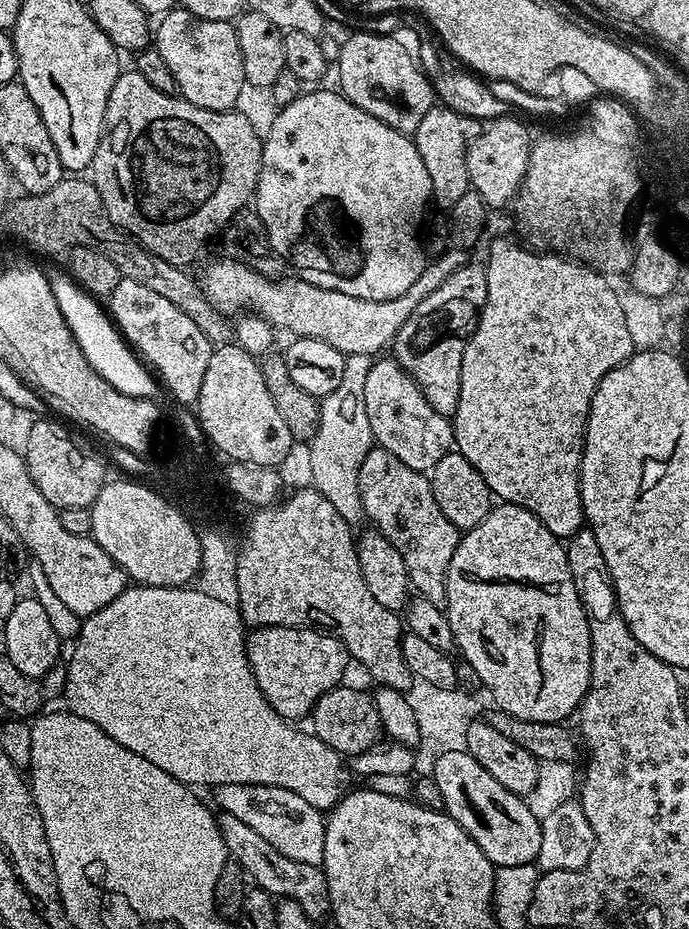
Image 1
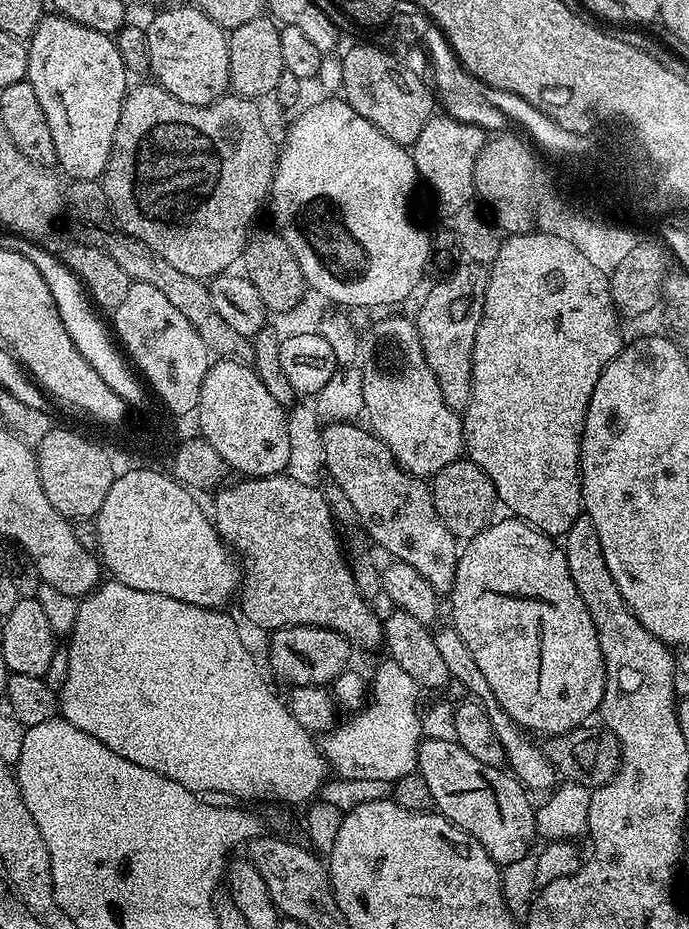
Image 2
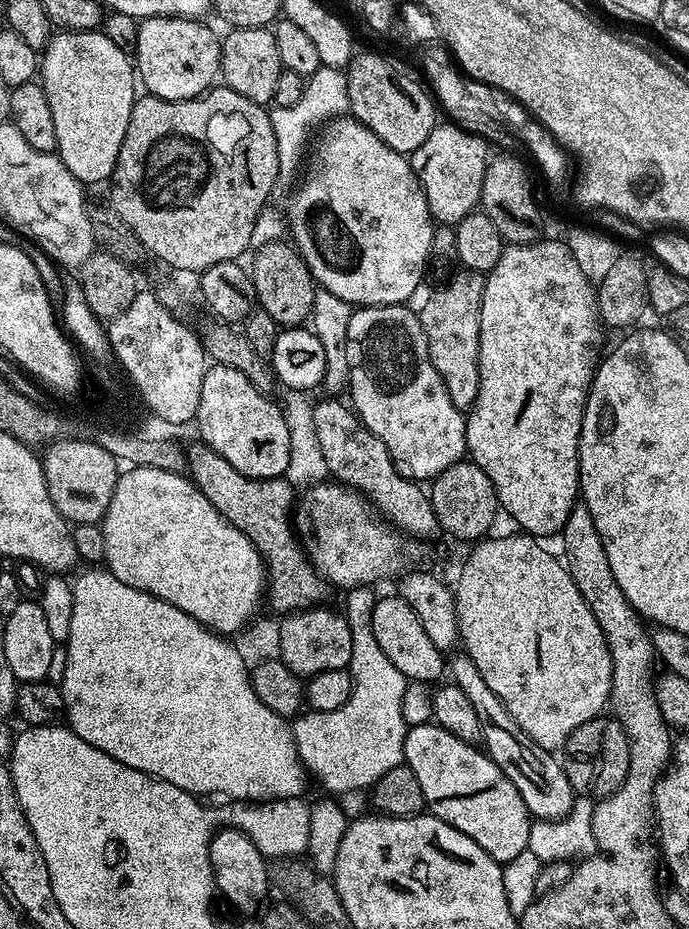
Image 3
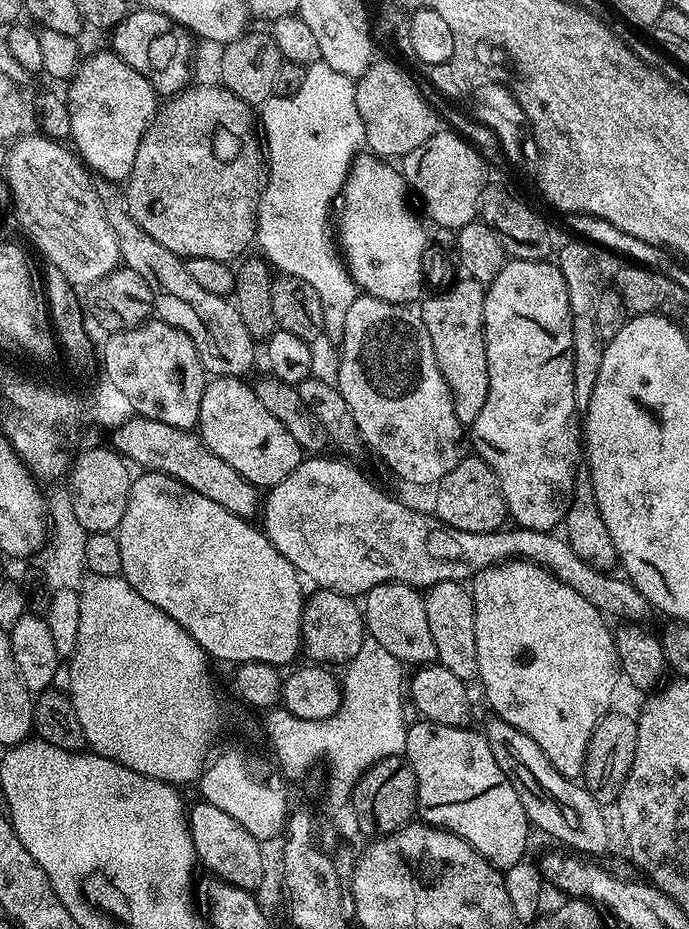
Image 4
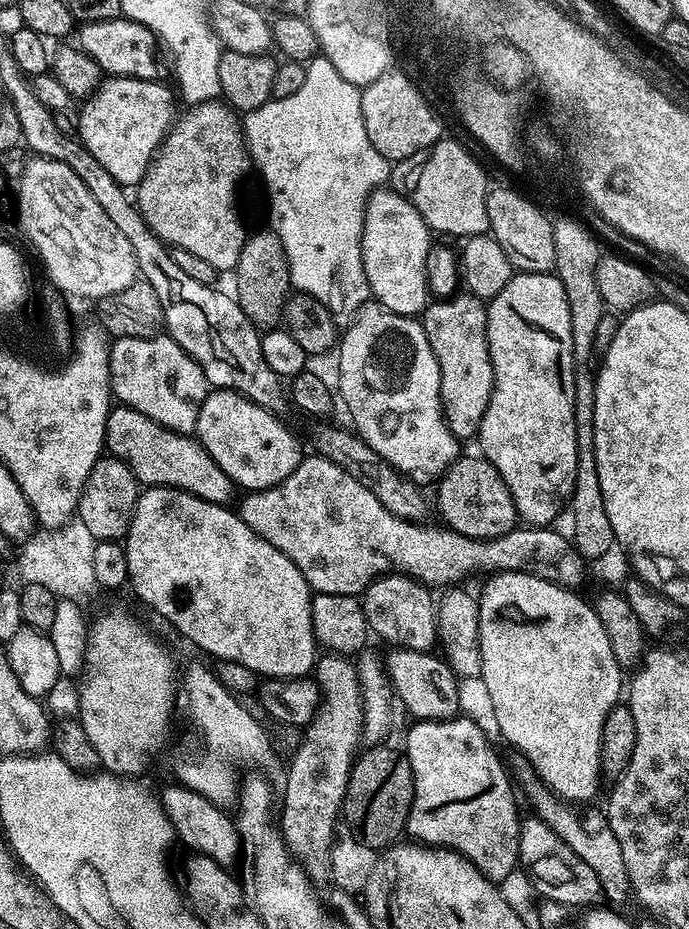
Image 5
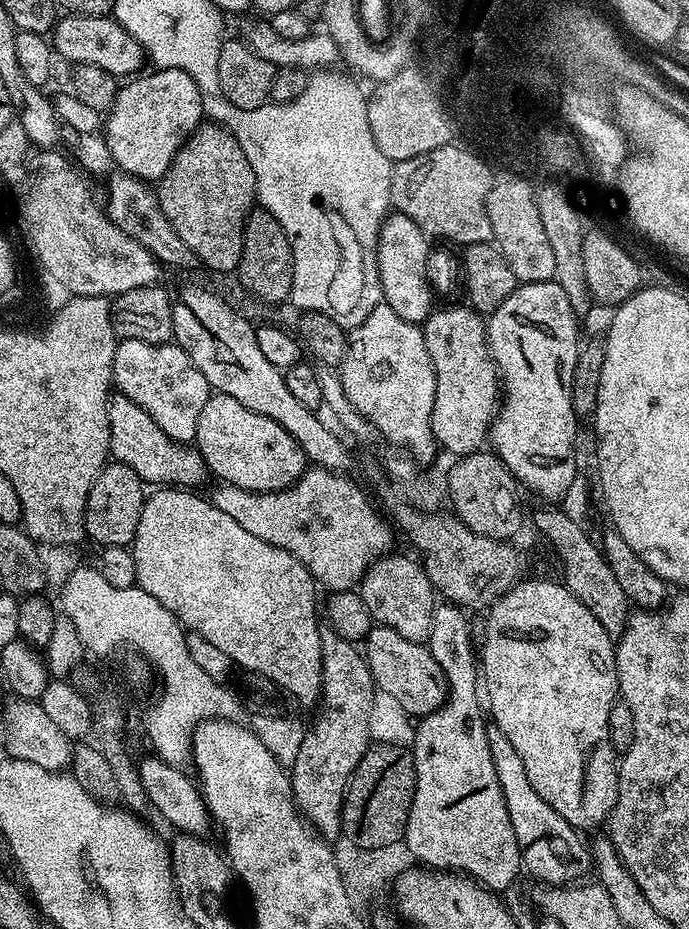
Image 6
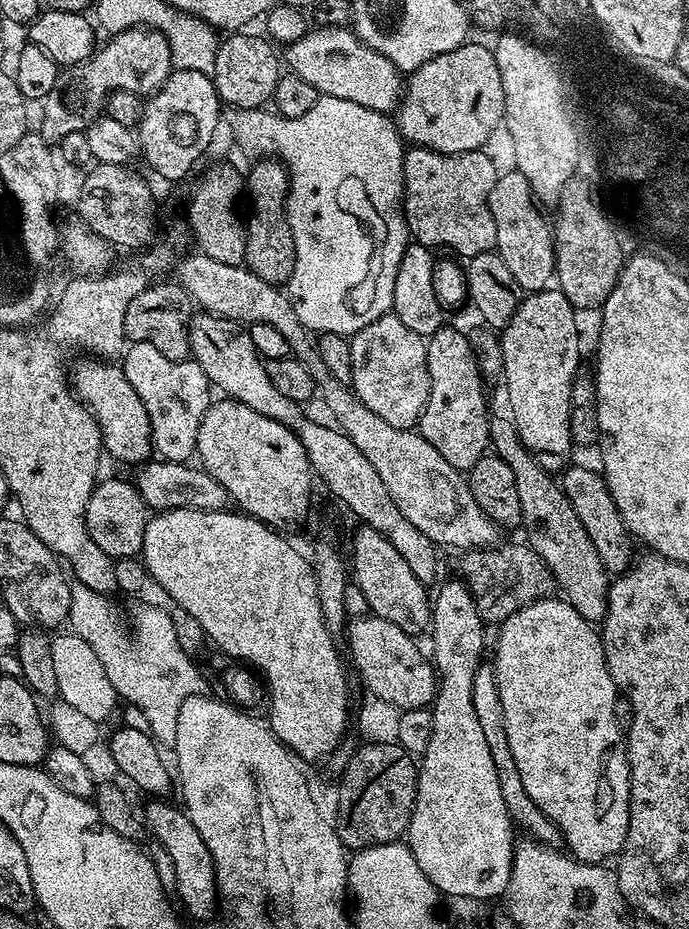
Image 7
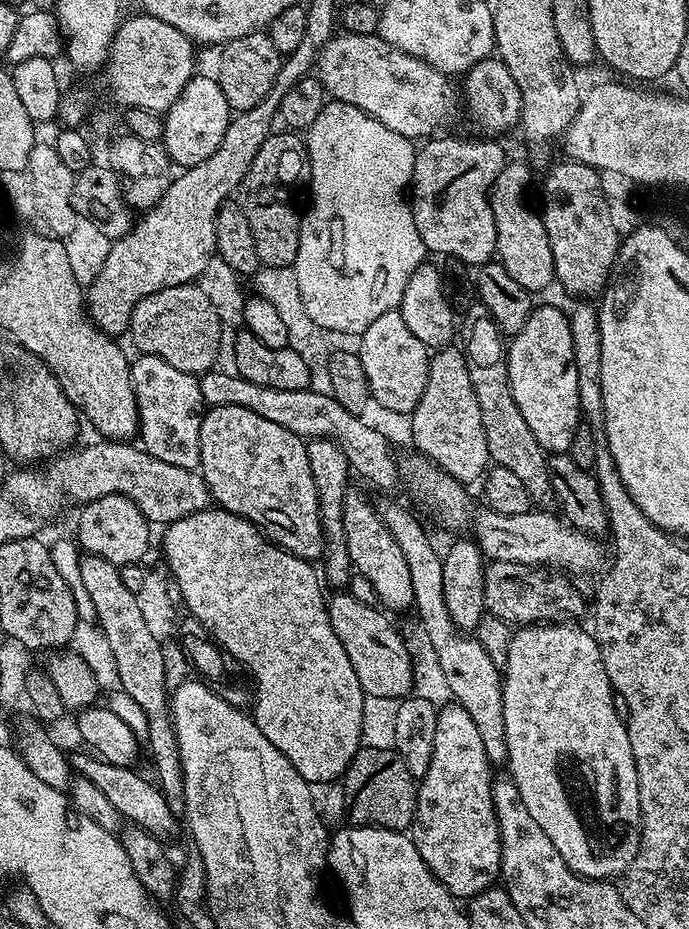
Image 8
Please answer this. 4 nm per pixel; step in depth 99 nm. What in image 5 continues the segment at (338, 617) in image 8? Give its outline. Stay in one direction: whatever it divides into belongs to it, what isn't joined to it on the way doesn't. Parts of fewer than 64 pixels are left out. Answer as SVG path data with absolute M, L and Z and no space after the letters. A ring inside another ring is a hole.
M395 649L386 658L385 668L395 699L404 703L410 715L421 720L454 720L461 715L458 677L441 657L433 653Z

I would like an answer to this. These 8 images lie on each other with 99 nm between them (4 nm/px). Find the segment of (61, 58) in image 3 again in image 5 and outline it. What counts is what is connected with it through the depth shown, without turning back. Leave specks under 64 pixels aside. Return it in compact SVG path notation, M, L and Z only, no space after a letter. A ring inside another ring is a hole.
M133 76L101 79L95 91L80 104L78 139L120 184L139 185L174 123L172 96L174 100L173 89L171 92L160 80L139 80Z

